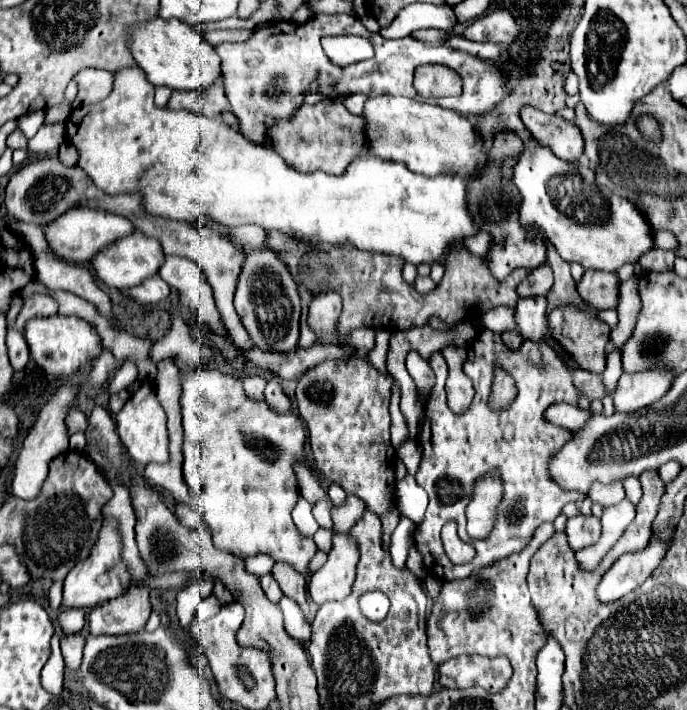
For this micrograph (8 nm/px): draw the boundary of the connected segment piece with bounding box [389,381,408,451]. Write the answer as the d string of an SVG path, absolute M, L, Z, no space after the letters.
M394 381L392 386L392 396L390 399L390 415L391 415L391 428L390 428L390 441L395 451L399 448L400 444L408 437L408 428L404 416L400 412L400 388L398 383Z

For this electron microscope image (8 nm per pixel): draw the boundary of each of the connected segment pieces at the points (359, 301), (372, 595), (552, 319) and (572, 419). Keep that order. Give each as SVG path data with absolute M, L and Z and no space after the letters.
M266 230L266 244L278 254L278 258L288 264L294 282L298 284L298 294L302 300L302 318L300 318L300 348L310 348L316 342L314 330L306 322L306 312L312 296L318 296L320 290L334 290L342 296L342 316L338 318L338 332L352 332L356 328L386 328L386 330L406 330L412 326L426 326L430 318L442 318L446 324L456 324L458 320L474 318L482 314L484 304L486 310L496 306L514 306L518 300L516 286L526 278L528 270L518 268L502 282L496 280L486 268L484 260L464 250L460 244L444 258L444 276L434 288L434 292L418 294L410 284L402 278L402 258L376 254L376 252L360 252L354 248L340 248L332 244L306 244L284 236L278 230Z
M366 592L360 596L360 612L372 620L382 622L390 610L390 600L384 592Z
M562 306L548 314L550 336L568 352L582 370L602 374L606 368L606 346L610 340L610 326L600 322L596 316L588 312L578 312L574 306Z
M552 404L546 410L546 420L566 430L578 430L578 424L586 422L588 418L590 418L590 410L580 410L570 404Z

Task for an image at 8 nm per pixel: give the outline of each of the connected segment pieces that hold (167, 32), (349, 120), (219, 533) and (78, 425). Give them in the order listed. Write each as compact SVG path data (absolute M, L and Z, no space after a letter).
M152 18L138 24L138 28L134 26L132 34L132 56L154 86L168 86L170 90L208 90L222 76L214 46L204 40L201 32L180 20Z
M326 98L320 104L304 104L300 106L292 118L276 120L266 136L272 148L300 172L316 172L322 170L326 174L340 174L352 162L354 156L362 150L362 126L364 120L360 116L350 114L340 100Z
M186 368L180 374L182 382L182 416L184 416L184 464L182 476L196 496L198 512L208 522L214 546L232 552L238 558L256 554L268 554L276 562L286 562L302 574L308 572L308 562L318 552L312 538L304 538L294 522L292 510L298 502L300 488L294 472L294 464L304 454L304 424L294 412L278 414L268 408L266 402L246 396L242 382L230 374L222 374L212 368Z
M74 408L69 412L66 424L69 435L78 431L84 432L88 427L88 417L77 408Z

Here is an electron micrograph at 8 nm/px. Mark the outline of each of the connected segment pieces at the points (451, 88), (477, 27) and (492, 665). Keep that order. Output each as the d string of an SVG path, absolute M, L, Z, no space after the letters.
M439 64L418 67L414 72L413 85L424 98L460 96L462 92L462 80L458 73Z
M494 10L486 16L480 16L472 24L468 24L462 32L466 40L472 42L496 42L496 44L512 44L518 40L518 22L512 18L508 10Z
M460 656L438 666L442 688L470 688L480 686L488 692L500 692L510 676L512 668L506 658L482 658L482 656Z

